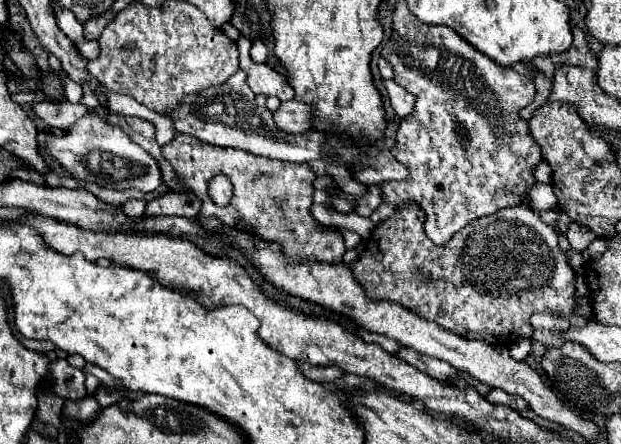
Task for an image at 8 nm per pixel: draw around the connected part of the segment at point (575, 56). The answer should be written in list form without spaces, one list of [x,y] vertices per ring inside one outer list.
[[[575,28],[573,30],[573,36],[575,36],[575,42],[573,46],[563,52],[563,54],[553,54],[551,60],[556,67],[562,65],[579,66],[579,68],[589,68],[589,70],[597,70],[597,58],[595,54],[589,50],[589,44],[587,44],[587,38],[585,34]]]

